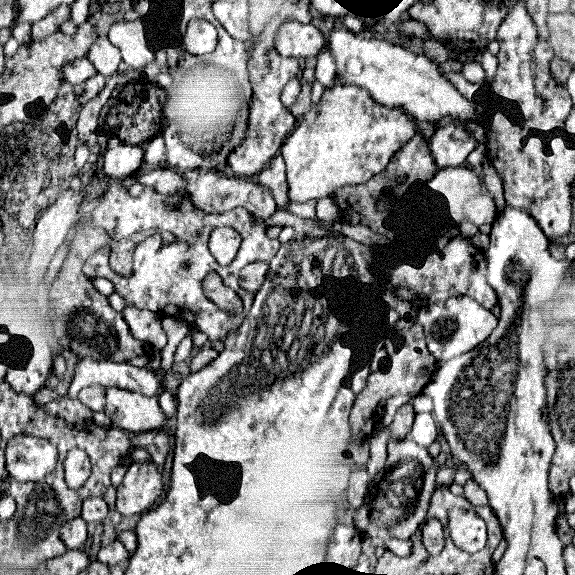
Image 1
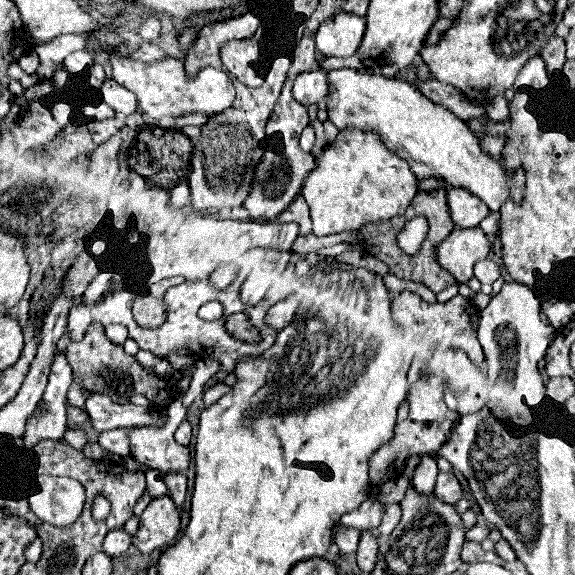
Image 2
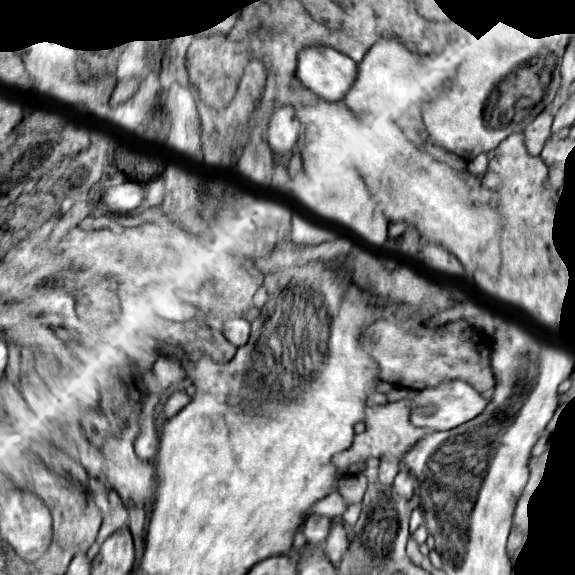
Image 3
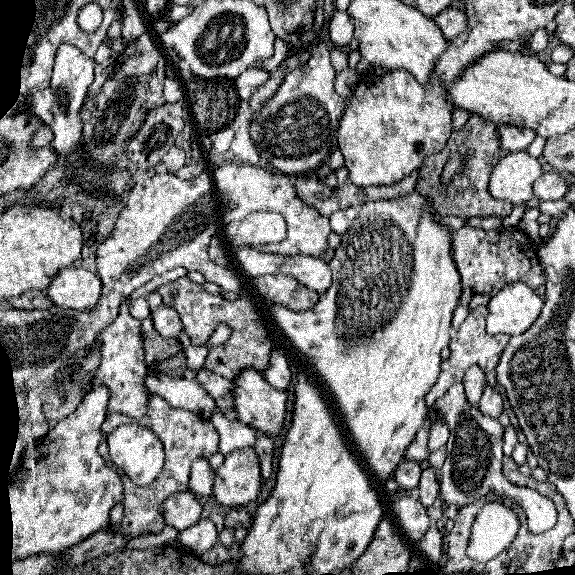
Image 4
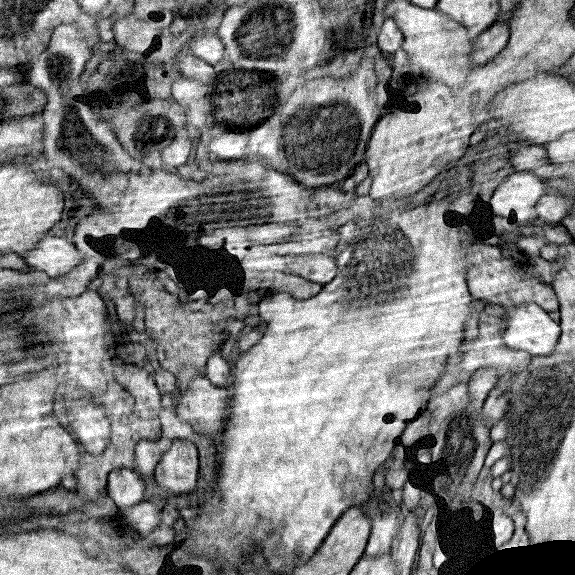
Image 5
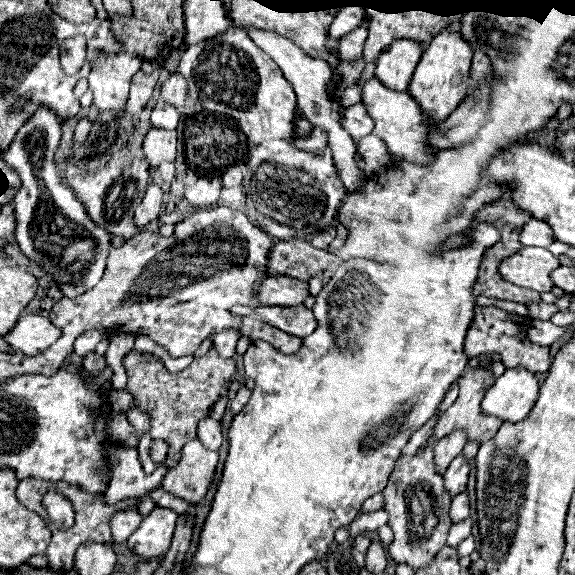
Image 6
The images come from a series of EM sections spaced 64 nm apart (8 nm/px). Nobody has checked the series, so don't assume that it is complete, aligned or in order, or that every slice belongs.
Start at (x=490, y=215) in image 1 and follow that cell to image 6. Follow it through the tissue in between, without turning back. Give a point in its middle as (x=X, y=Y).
(x=571, y=279)

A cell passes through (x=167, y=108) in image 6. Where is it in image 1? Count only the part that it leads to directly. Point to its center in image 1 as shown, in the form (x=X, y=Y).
(x=82, y=70)

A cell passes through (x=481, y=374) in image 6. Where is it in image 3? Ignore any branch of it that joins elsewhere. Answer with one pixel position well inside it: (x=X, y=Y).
(x=391, y=434)

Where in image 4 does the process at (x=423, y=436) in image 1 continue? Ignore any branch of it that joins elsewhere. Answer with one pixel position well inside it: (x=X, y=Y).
(x=491, y=403)

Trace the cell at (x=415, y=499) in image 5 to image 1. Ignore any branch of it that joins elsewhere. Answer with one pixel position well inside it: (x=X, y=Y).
(x=360, y=478)

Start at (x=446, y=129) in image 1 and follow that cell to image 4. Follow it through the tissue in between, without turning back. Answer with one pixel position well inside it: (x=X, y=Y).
(x=515, y=139)

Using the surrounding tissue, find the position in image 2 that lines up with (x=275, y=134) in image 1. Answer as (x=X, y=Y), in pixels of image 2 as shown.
(x=295, y=177)

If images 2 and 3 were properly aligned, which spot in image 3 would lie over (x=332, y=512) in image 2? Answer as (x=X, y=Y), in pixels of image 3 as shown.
(x=297, y=506)

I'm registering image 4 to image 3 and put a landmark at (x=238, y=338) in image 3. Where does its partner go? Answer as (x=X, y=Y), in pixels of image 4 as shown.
(x=318, y=283)

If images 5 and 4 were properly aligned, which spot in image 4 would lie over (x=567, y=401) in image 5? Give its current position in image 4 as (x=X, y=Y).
(x=561, y=377)

